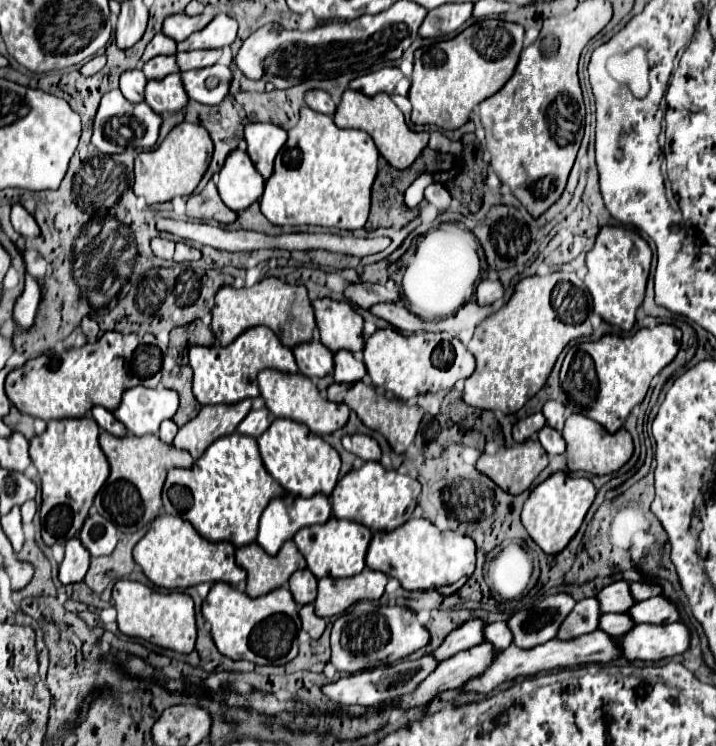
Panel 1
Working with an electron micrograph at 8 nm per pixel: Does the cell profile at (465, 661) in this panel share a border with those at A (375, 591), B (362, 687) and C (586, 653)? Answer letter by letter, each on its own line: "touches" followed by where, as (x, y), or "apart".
A: apart
B: touches (426, 678)
C: touches (484, 673)

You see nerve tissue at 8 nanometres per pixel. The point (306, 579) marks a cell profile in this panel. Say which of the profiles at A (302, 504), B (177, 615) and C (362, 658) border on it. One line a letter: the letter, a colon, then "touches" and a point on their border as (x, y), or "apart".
A: apart
B: apart
C: apart

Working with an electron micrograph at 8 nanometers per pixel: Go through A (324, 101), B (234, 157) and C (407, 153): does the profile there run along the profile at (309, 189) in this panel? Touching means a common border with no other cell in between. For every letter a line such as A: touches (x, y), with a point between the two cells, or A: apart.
A: touches (317, 111)
B: touches (263, 190)
C: touches (360, 130)

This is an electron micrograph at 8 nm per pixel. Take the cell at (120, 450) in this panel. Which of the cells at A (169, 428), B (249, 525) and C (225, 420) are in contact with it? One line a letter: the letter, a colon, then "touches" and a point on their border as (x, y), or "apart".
A: touches (162, 439)
B: touches (177, 467)
C: touches (184, 450)

